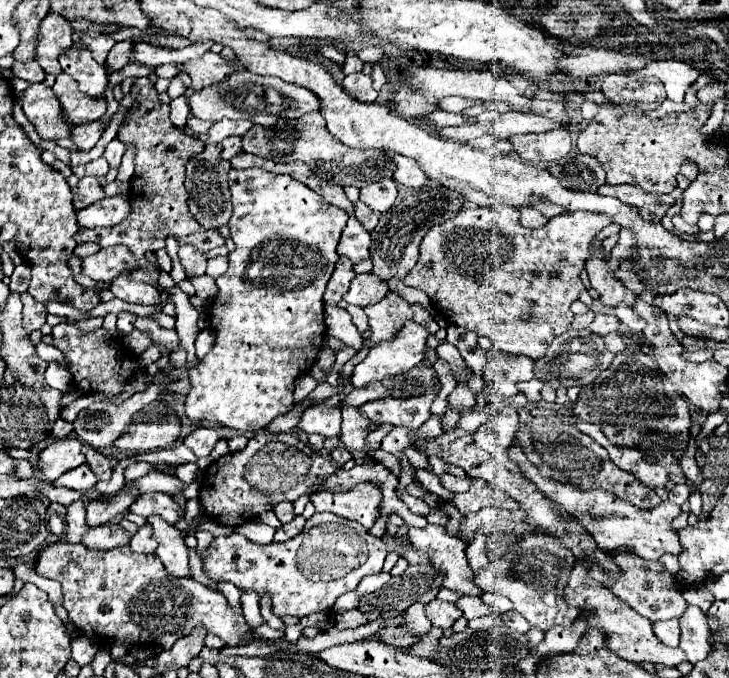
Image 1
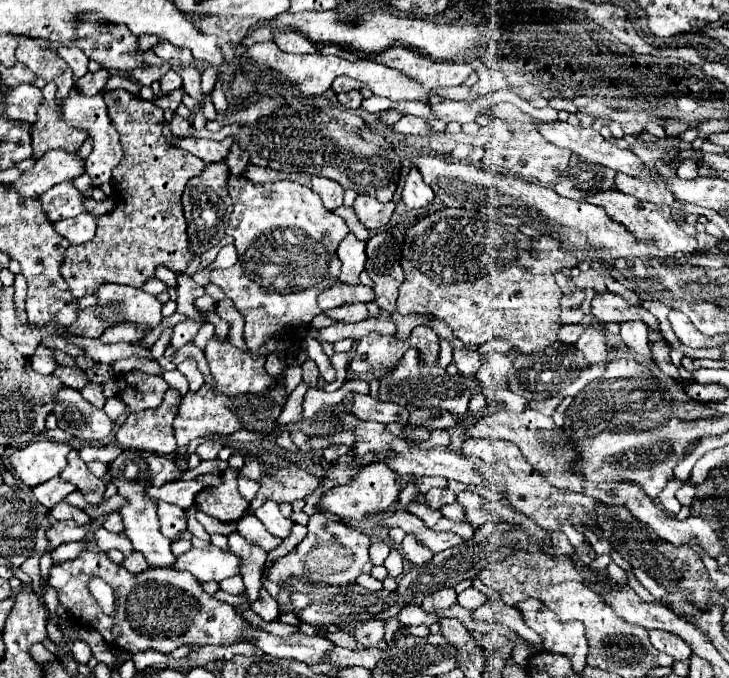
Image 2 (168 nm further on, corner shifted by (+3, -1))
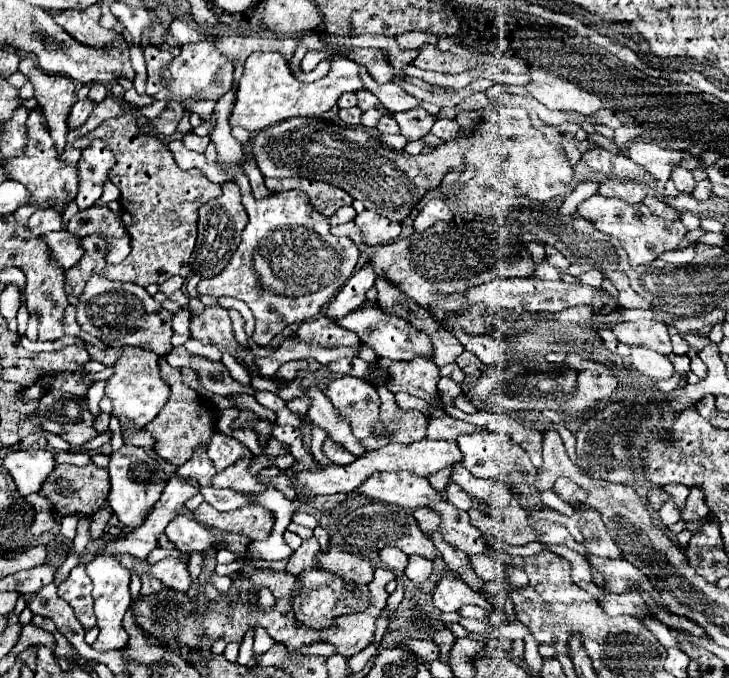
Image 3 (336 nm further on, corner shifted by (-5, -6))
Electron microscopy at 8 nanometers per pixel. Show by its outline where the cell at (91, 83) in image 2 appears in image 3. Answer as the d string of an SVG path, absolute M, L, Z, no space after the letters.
M88 99L86 101L76 101L76 105L72 107L72 111L68 115L68 129L80 129L86 123L92 109L94 109L92 101L88 101Z

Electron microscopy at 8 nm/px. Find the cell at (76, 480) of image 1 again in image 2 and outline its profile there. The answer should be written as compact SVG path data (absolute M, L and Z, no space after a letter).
M56 476L56 478L32 488L32 490L34 490L34 496L38 498L38 502L50 510L54 504L62 502L70 492L74 492L76 486L72 486L70 482L64 482L60 476Z

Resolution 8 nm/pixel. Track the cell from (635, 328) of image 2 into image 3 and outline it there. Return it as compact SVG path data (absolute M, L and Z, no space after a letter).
M632 347L630 359L632 365L650 379L670 379L674 375L674 367L668 357L662 357L660 353L654 353L646 347Z

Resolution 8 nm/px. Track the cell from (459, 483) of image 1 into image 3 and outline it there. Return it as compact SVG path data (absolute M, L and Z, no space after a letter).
M422 507L422 509L416 509L412 515L414 515L418 527L420 527L426 535L432 535L432 533L436 531L436 527L440 525L440 517L438 517L432 509Z

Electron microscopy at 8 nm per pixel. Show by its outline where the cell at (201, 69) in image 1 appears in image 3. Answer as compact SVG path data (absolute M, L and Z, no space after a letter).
M188 133L187 135L185 135L185 137L183 138L183 143L184 145L192 150L192 151L196 151L198 153L204 153L206 150L207 145L210 142L210 138L209 137L201 137L196 135L195 133Z

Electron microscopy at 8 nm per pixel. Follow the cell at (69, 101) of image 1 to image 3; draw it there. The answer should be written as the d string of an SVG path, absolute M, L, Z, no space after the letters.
M40 109L30 111L28 117L28 143L22 151L20 157L16 159L8 159L8 163L4 163L4 173L6 179L18 181L24 187L28 187L28 191L32 191L32 199L28 201L28 205L34 205L38 209L48 209L54 207L56 211L60 211L60 215L64 213L66 205L76 197L76 189L78 189L78 167L76 165L66 165L64 161L58 159L58 153L54 149L54 143L50 139L48 127L44 123L44 115L40 113Z

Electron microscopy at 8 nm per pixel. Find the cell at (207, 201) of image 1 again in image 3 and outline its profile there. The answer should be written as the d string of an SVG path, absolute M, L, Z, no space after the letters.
M224 183L222 185L222 195L204 207L200 207L200 219L198 219L198 241L192 251L192 271L198 273L200 277L212 277L224 271L228 265L228 259L236 251L242 239L242 231L248 225L248 215L242 207L240 201L240 191L236 183Z

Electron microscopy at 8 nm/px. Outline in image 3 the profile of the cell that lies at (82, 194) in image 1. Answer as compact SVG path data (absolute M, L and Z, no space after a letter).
M44 209L44 211L34 211L32 217L28 219L26 227L34 235L46 235L50 231L60 231L64 227L64 221L54 209Z

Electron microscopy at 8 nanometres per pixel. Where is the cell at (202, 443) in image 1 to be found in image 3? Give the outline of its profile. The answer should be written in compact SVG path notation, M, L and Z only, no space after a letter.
M214 433L208 445L208 457L214 461L216 469L226 469L232 463L236 463L238 459L244 459L244 455L252 455L250 449L242 445L240 441L228 435L222 435L222 433Z

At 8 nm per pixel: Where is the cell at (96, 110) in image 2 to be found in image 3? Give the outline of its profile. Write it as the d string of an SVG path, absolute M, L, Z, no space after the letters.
M96 139L80 157L80 183L76 205L80 211L92 207L102 195L102 183L108 181L108 171L114 165L114 153L106 149L106 143Z

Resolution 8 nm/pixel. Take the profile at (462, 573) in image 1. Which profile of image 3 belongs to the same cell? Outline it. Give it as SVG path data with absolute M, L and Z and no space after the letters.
M410 555L408 565L404 569L404 577L414 581L414 583L424 583L432 573L432 561L420 557L420 555Z

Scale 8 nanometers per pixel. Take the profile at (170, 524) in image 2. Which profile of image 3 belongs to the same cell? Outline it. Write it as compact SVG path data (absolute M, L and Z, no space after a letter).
M180 513L174 517L166 527L168 539L176 545L178 551L192 553L192 551L210 551L220 547L220 539L214 531L206 529L198 521L194 521L188 513Z

